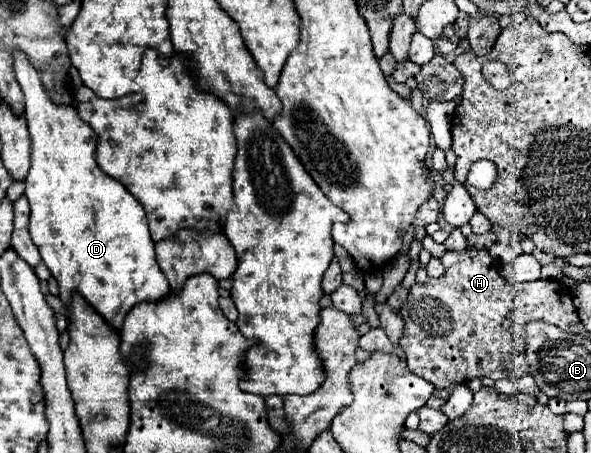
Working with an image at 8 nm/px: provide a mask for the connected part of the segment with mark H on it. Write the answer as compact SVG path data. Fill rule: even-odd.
M466 248L462 252L446 252L442 256L442 264L446 268L444 276L440 278L428 278L424 286L414 284L410 288L408 300L400 310L400 316L404 320L404 334L400 338L400 348L406 354L408 370L426 378L436 388L446 388L456 382L466 382L478 376L488 376L492 380L509 378L517 388L538 388L530 366L526 362L526 334L524 324L518 328L512 328L510 312L514 308L514 284L508 284L508 280L500 274L500 262L494 260L488 250L478 248ZM524 338L524 356L514 356L514 340Z

